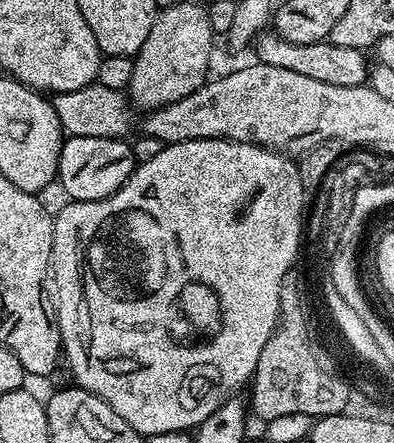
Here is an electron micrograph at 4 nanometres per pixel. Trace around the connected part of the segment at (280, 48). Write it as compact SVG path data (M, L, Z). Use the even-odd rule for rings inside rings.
M267 30L254 40L252 52L255 52L257 63L268 66L280 66L284 70L296 70L296 74L304 74L308 78L316 78L316 82L328 82L328 86L360 86L366 84L371 61L366 61L367 53L352 46L336 46L329 39L311 44L288 42L273 30Z

